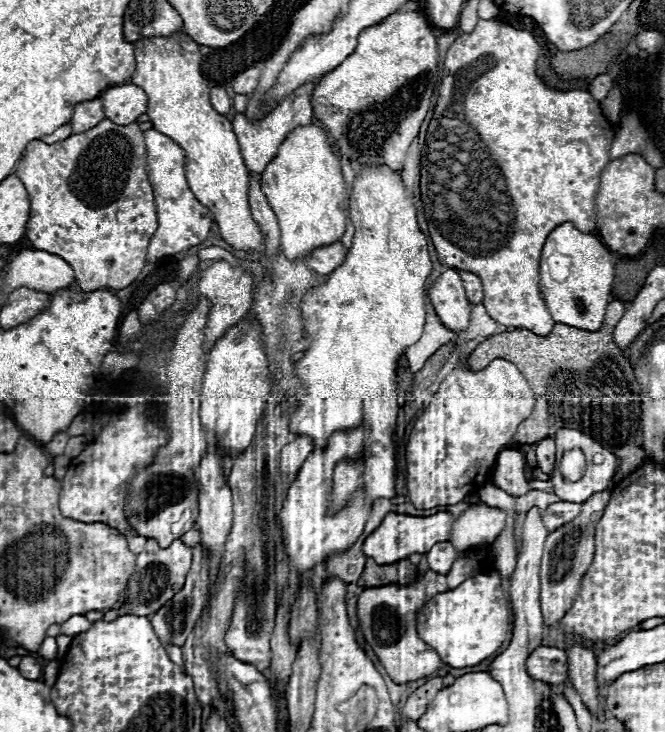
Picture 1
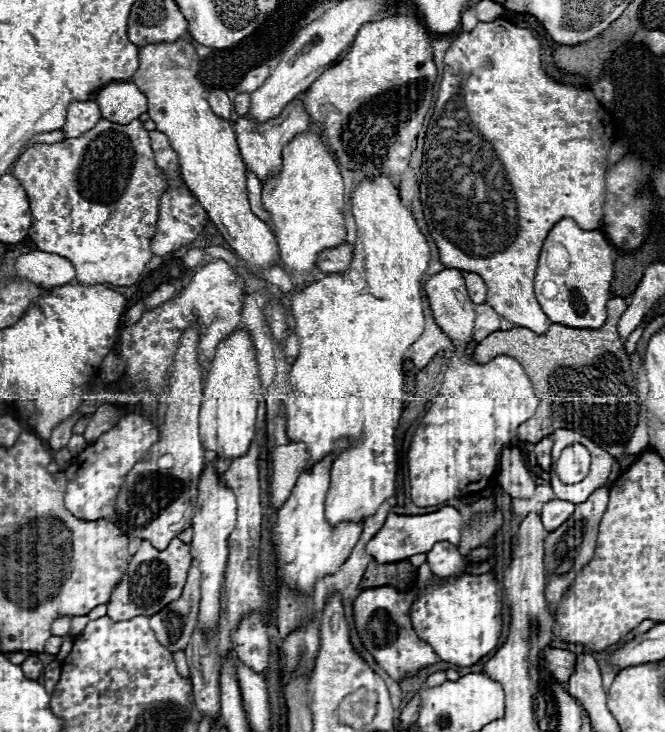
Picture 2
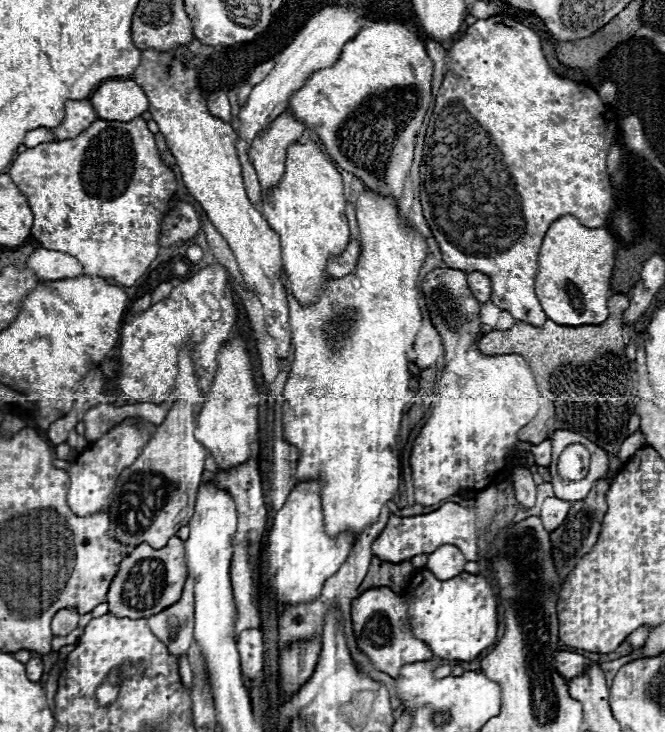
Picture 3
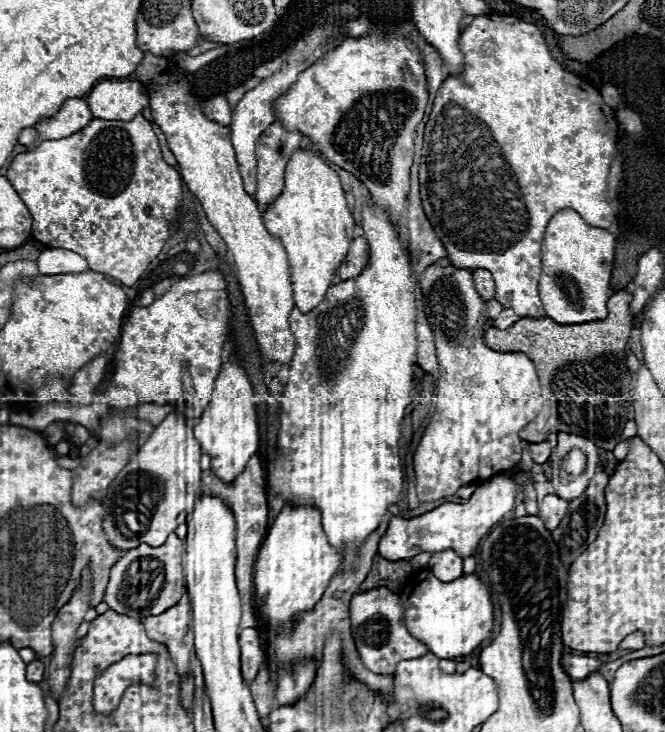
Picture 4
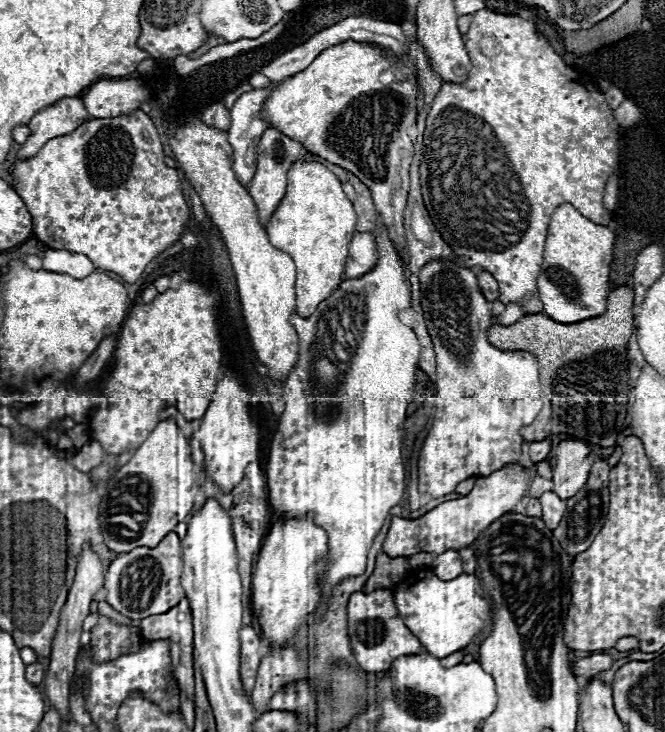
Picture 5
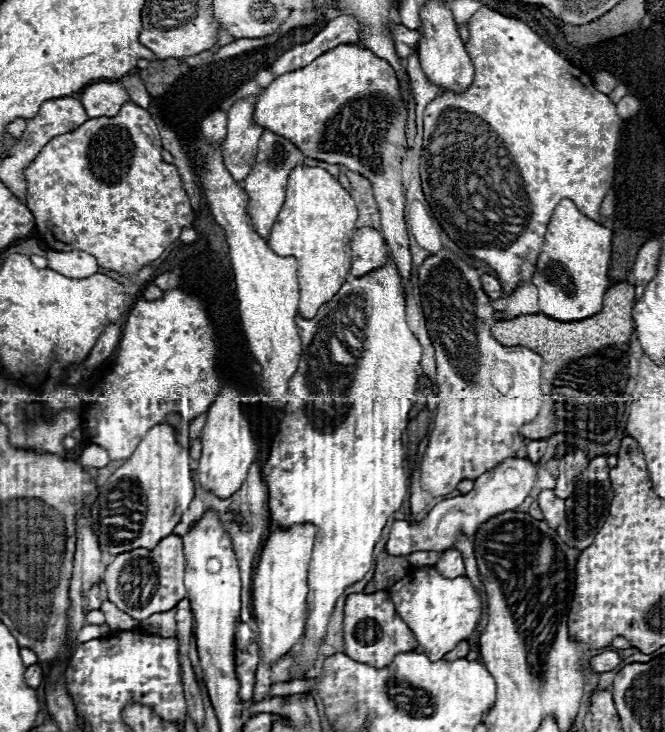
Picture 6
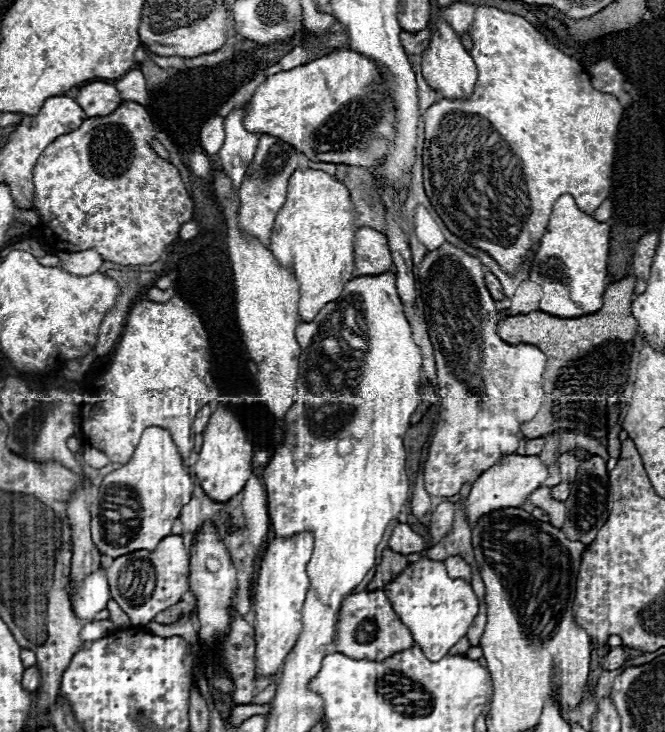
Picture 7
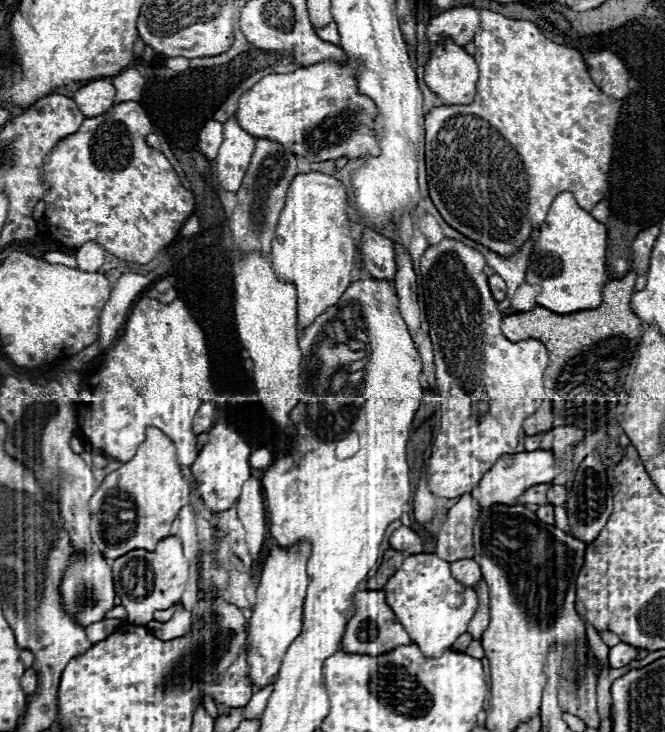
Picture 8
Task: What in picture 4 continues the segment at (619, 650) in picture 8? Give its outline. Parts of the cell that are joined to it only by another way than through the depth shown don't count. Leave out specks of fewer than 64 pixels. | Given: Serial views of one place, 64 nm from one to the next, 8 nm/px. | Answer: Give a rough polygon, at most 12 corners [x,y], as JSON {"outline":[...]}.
{"outline":[[564,656],[564,670],[582,680],[602,668],[600,658]]}

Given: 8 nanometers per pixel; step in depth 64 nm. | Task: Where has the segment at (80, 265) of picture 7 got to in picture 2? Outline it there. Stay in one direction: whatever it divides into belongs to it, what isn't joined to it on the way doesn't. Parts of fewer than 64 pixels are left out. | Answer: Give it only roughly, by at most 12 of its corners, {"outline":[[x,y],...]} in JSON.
{"outline":[[42,250],[22,254],[14,274],[46,290],[72,282],[74,264]]}

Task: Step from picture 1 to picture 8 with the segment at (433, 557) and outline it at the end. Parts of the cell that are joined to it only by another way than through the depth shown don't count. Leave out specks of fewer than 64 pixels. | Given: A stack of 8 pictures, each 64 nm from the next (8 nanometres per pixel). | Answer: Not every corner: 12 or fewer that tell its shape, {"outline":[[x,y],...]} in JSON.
{"outline":[[474,558],[452,562],[452,574],[466,588],[482,580]]}

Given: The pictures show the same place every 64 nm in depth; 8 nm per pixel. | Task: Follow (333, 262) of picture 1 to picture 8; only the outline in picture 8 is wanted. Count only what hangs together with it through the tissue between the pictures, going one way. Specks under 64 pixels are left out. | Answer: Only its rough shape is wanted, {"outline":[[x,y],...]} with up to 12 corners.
{"outline":[[366,230],[362,238],[364,272],[394,282],[394,242]]}

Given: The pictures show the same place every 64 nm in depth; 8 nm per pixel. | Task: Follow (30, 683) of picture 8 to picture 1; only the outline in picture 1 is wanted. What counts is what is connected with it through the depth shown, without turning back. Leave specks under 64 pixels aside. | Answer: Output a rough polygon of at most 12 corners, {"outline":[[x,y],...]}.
{"outline":[[24,656],[18,670],[28,680],[38,680],[42,666]]}

